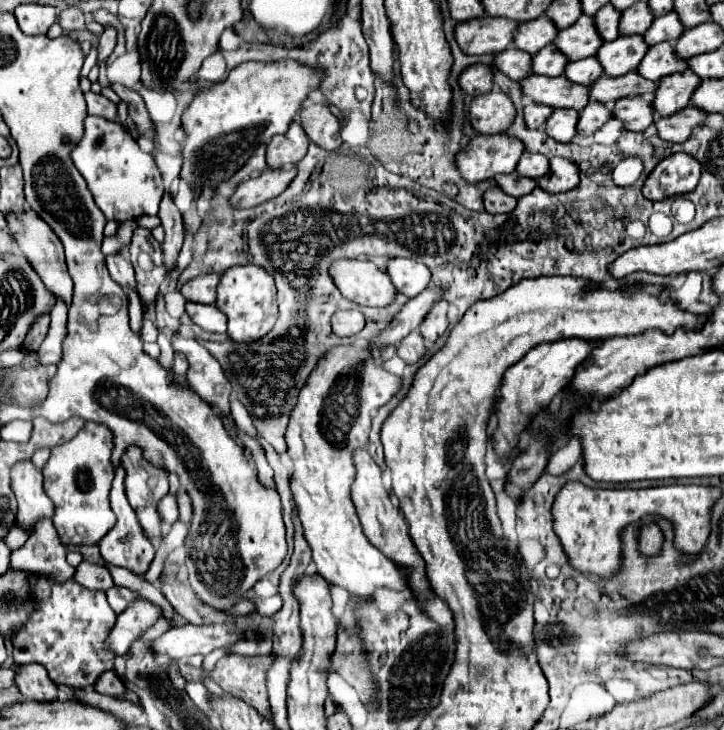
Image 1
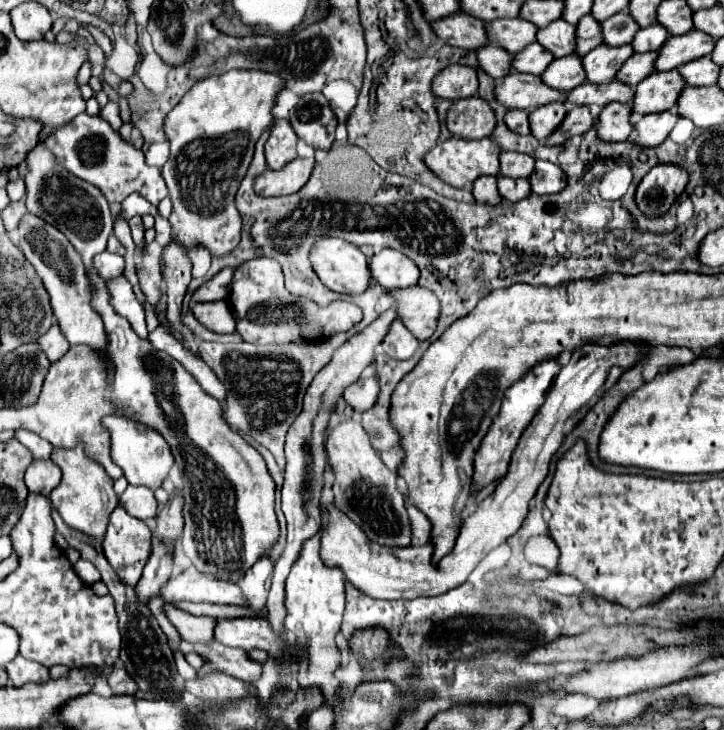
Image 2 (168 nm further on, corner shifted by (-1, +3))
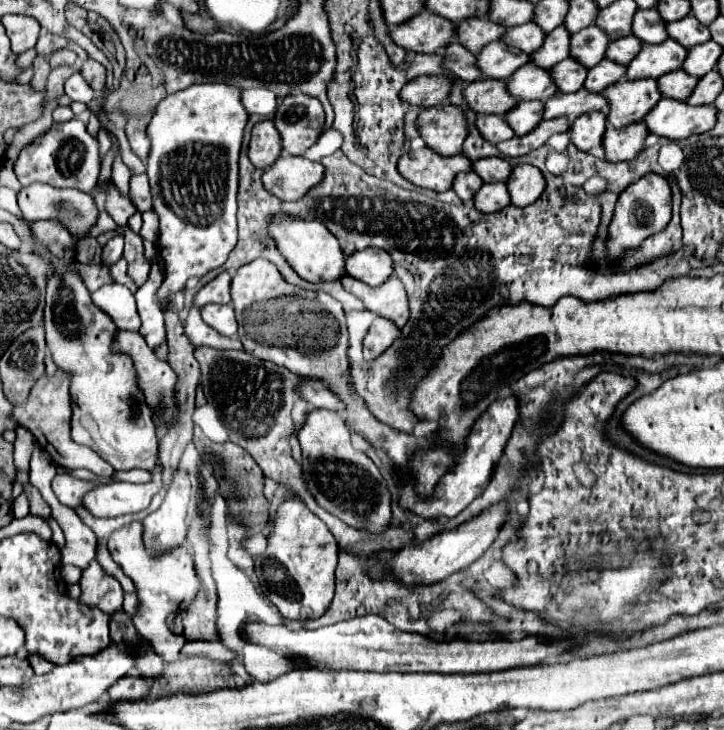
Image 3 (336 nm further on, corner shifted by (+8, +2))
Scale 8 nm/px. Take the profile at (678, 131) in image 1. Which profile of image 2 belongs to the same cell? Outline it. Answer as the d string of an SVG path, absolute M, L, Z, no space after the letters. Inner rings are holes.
M660 112L660 114L642 116L634 124L634 130L636 130L634 144L642 146L642 148L660 146L676 122L678 122L678 114L674 114L674 112Z

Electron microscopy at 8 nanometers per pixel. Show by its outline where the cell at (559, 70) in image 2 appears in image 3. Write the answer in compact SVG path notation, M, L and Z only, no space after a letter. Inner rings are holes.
M527 63L519 71L515 71L515 75L511 75L511 79L507 81L507 87L519 99L539 99L539 101L547 101L551 99L551 95L559 91L551 73L535 63Z

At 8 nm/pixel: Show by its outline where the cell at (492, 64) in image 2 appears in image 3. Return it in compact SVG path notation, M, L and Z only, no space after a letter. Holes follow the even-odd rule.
M451 41L445 47L445 67L451 69L451 73L455 77L459 77L467 83L477 81L479 77L483 77L483 73L477 67L477 57L457 41Z

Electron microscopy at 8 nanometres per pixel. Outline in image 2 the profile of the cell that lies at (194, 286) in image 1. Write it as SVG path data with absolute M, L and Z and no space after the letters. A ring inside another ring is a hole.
M224 268L222 272L218 272L212 280L208 280L206 284L202 284L192 300L194 302L214 302L214 300L226 300L230 296L230 280L232 280L234 270L232 268Z

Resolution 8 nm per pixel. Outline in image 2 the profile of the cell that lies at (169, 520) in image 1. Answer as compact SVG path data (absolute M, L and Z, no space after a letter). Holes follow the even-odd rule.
M128 486L124 494L120 494L120 506L126 508L126 512L138 520L154 518L158 512L158 502L154 498L154 492L144 486Z

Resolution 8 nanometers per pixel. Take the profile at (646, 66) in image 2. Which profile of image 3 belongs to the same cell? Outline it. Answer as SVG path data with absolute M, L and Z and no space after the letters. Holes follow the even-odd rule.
M603 59L603 63L597 63L593 69L589 69L587 73L587 81L585 81L585 89L601 93L605 91L605 87L609 87L611 83L617 83L625 77L625 65L619 65L615 61Z

